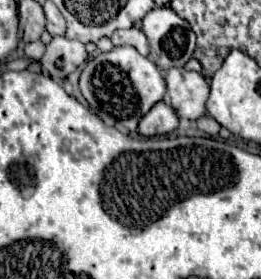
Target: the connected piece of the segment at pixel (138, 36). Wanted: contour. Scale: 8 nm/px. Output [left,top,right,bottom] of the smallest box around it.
[111,28,149,56]

